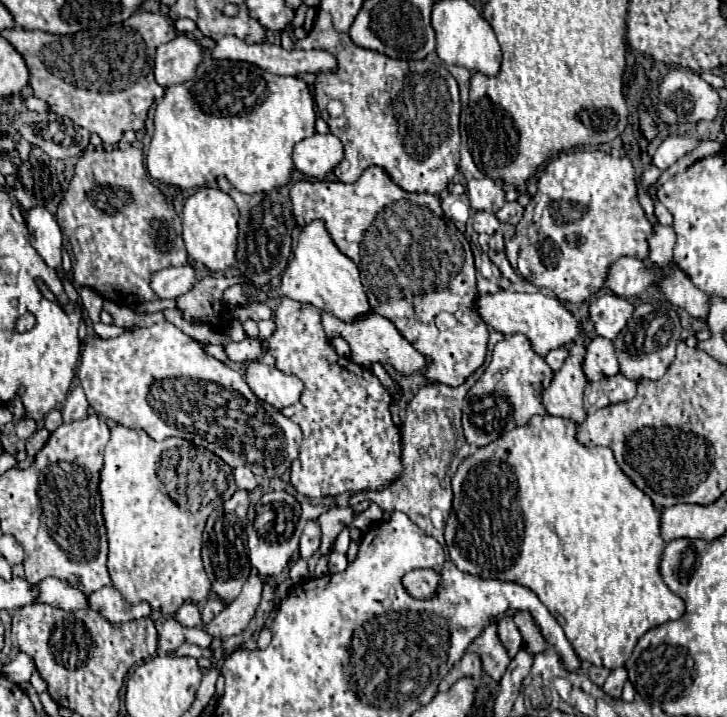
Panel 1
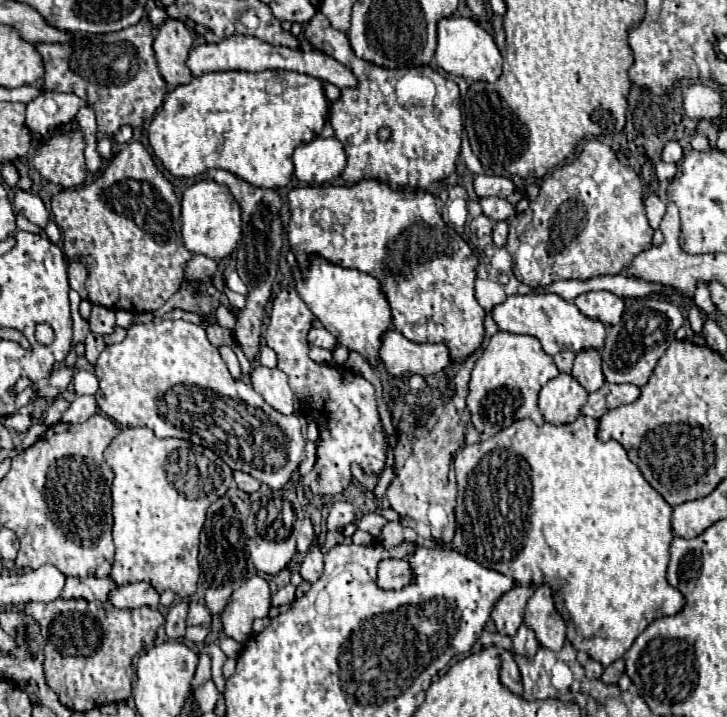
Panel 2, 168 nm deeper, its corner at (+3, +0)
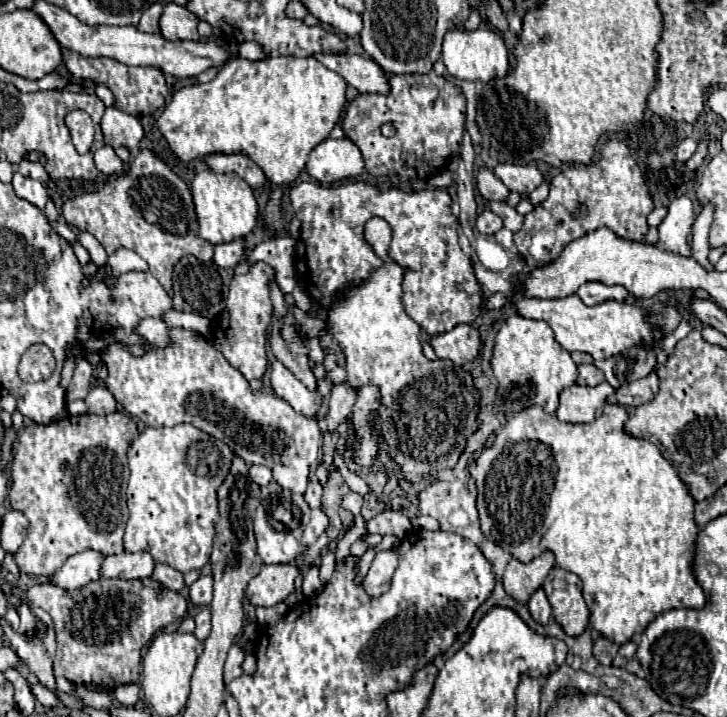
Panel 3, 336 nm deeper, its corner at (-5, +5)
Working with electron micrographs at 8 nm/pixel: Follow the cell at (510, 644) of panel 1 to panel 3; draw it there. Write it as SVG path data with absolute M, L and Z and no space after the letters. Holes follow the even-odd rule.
M542 551L538 557L534 557L530 563L520 563L518 559L512 559L504 569L504 589L508 595L512 595L518 601L528 601L530 593L534 589L542 587L546 575L554 567L554 553Z

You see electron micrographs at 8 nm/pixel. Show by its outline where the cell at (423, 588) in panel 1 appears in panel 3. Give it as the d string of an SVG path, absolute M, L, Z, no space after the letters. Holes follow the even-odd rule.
M394 551L376 553L376 557L374 557L374 561L370 565L370 571L364 577L364 581L362 581L364 591L370 597L384 595L388 591L388 587L390 587L390 579L394 575L396 565L398 565L398 557L396 557Z

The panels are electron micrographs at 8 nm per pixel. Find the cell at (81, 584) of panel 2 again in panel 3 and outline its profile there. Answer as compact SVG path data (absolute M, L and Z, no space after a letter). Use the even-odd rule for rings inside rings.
M120 553L106 557L102 565L102 577L122 577L122 579L142 579L150 577L156 561L150 553Z

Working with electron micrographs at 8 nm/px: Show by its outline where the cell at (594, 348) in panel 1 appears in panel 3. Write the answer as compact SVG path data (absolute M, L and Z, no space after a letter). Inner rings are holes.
M580 365L578 373L580 373L578 379L576 379L578 385L600 385L604 381L602 371L594 365Z

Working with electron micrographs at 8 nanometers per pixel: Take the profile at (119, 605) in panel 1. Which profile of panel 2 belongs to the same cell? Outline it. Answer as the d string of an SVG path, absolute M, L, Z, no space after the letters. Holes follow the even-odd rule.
M136 582L136 584L114 588L108 596L108 602L120 610L134 610L134 608L142 608L142 606L156 608L158 596L160 594L150 584Z

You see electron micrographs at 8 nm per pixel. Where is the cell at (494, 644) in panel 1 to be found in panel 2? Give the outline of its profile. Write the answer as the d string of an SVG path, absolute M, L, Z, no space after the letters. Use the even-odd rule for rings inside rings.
M504 652L500 658L500 682L512 692L512 694L520 694L522 692L522 680L520 680L520 672L518 666L512 658L512 652Z

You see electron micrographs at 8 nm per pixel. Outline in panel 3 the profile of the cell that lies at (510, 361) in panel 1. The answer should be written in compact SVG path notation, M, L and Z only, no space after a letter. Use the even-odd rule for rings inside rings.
M522 315L508 317L500 327L492 369L500 383L498 401L508 409L508 415L526 405L540 405L548 413L556 413L562 389L576 383L578 377L576 363L572 361L570 353L556 343L550 325L546 321L532 321Z

